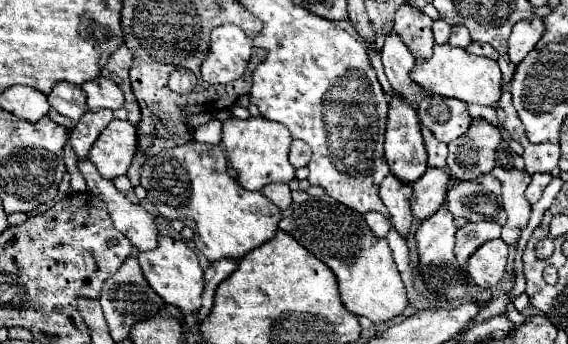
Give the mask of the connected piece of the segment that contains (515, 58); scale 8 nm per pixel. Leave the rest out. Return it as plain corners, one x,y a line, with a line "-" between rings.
534,16
530,20
522,20
512,28
512,34
508,38
508,56
514,64
520,64
522,58
536,46
536,42
542,38
546,26
544,20

